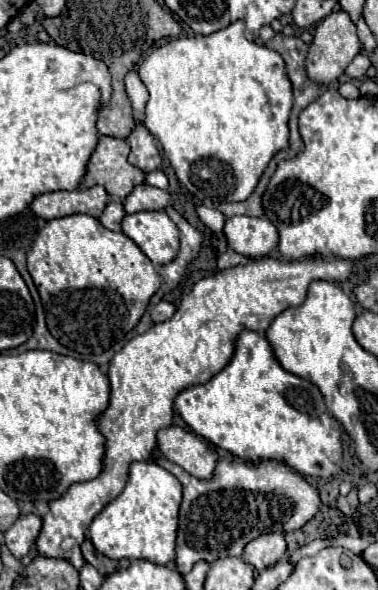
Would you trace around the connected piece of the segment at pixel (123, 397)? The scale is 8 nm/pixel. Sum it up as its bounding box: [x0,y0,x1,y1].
[33,256,353,570]

